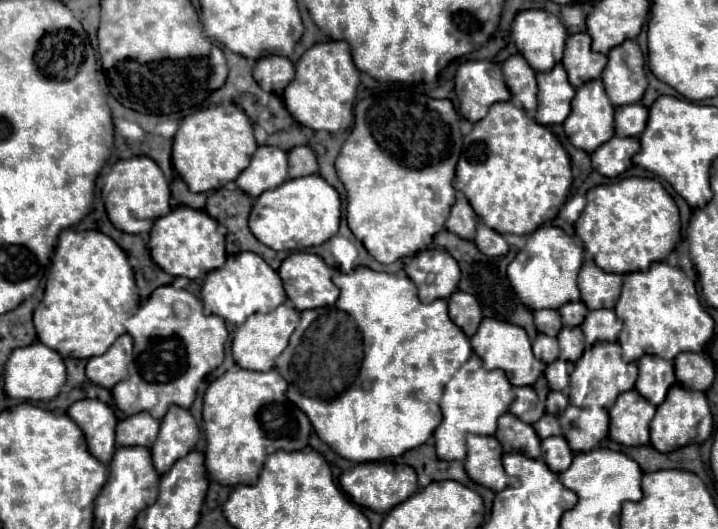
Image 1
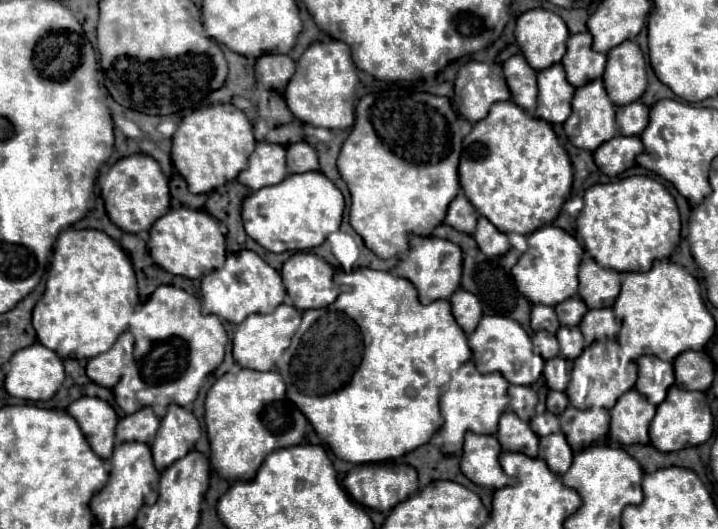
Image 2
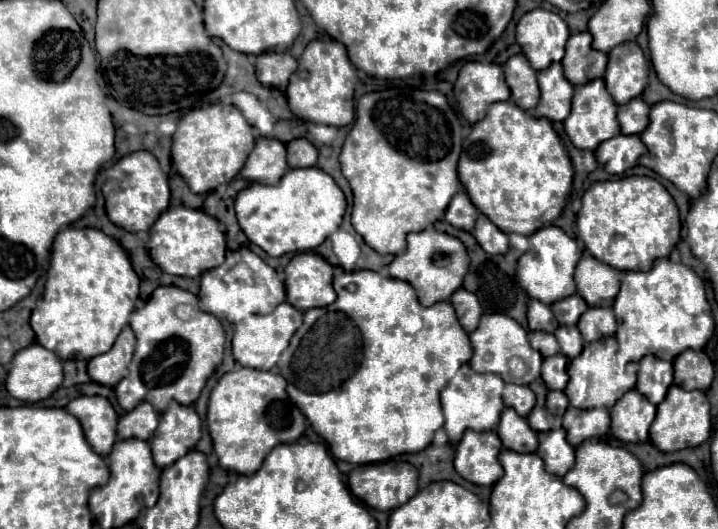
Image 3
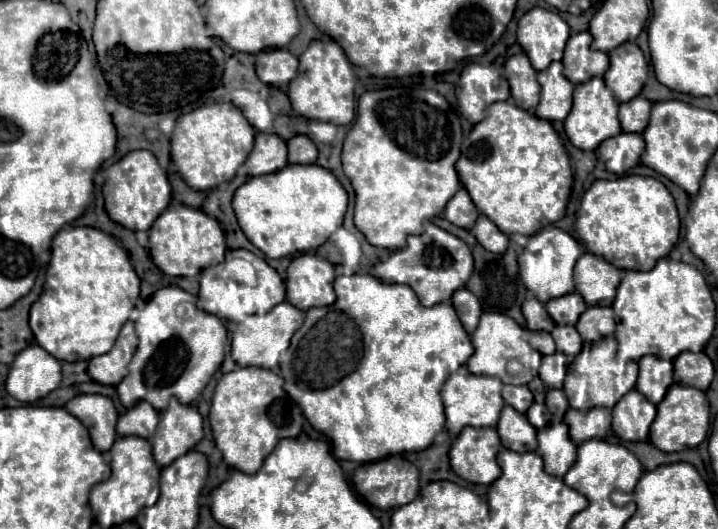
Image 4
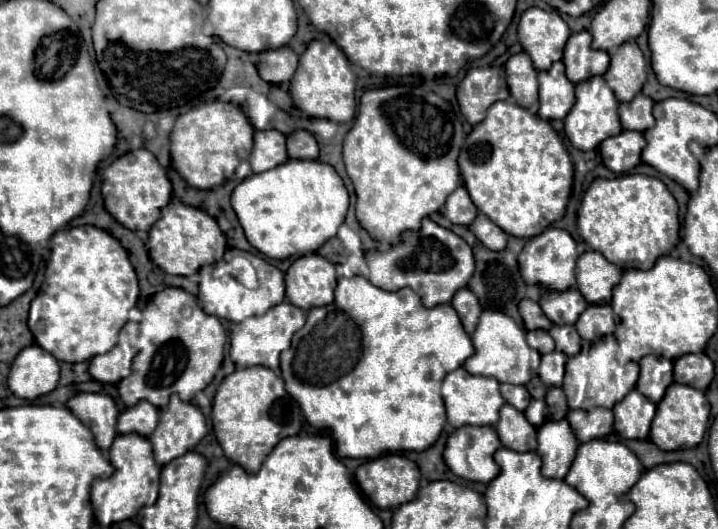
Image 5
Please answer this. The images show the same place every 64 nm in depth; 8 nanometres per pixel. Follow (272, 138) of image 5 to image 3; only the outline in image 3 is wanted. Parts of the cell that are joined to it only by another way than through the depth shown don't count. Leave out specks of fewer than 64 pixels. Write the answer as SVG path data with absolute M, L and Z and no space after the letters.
M260 136L240 174L248 182L276 184L286 170L286 144L276 138Z

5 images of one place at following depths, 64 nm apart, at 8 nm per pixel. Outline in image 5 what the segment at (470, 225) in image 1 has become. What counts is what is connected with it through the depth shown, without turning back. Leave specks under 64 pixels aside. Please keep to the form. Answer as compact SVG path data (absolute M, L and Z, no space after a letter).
M458 186L446 200L444 204L444 216L452 222L452 224L464 224L468 226L474 218L476 218L478 210L472 204L468 192L464 186Z

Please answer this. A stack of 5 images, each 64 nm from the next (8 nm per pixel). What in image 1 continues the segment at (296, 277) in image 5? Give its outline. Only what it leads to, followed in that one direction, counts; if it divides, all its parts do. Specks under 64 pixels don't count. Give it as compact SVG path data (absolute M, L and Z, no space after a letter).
M294 252L278 270L284 290L296 310L332 306L340 288L332 282L332 268L316 254Z

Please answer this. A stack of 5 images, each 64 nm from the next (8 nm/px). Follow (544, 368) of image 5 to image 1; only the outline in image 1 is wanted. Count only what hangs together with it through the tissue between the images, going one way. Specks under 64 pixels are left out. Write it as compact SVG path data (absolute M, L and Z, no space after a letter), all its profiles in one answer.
M556 360L556 362L550 362L546 366L546 380L550 384L552 390L560 390L564 392L568 388L568 380L570 380L570 370L568 370L568 362L564 360Z

